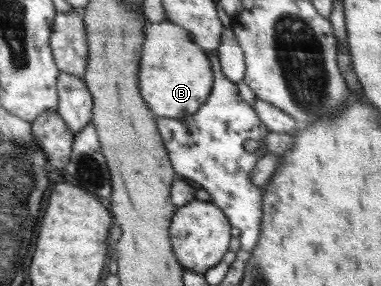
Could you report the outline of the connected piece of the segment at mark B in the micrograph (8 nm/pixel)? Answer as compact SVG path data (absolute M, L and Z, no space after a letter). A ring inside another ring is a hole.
M168 20L149 23L141 54L141 96L156 118L184 118L208 100L214 82L208 54L193 41L189 31Z

